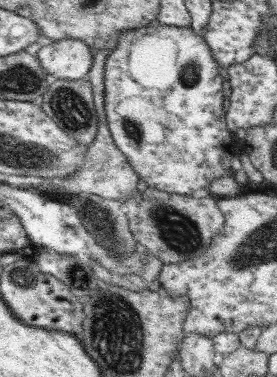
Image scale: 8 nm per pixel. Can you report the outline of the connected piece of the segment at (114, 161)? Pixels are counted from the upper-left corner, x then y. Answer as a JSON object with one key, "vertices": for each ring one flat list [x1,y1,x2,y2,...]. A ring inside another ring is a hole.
{"vertices":[[100,53,94,57,96,57,96,61,92,61,92,73,88,73,88,83,92,85,92,99,94,99,94,109,96,109,96,117,98,117,98,129,96,129,94,141,84,149,82,163,76,165,74,173,58,177,58,179,62,179,60,185,54,185,54,183,50,183,50,185,18,185,18,189,38,191,38,193,56,191,58,195,92,193,92,195,98,195,102,199,116,199,116,201,128,199,128,193,132,193,136,189,138,173,124,159,124,155,116,149,114,141,110,139,110,131,108,131,108,121,106,121,106,111,104,111,104,85,102,85,102,67,104,67,104,59,108,57,108,53]]}

